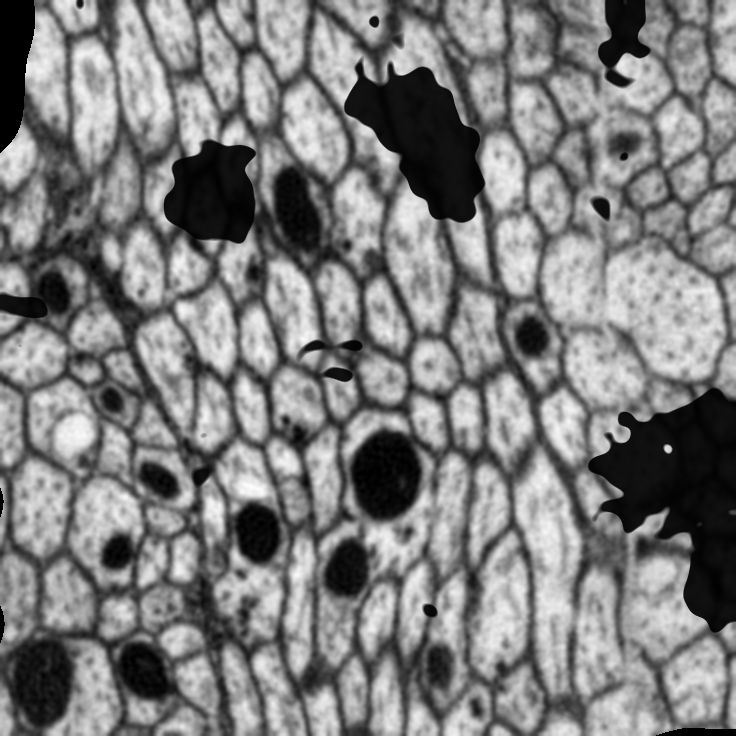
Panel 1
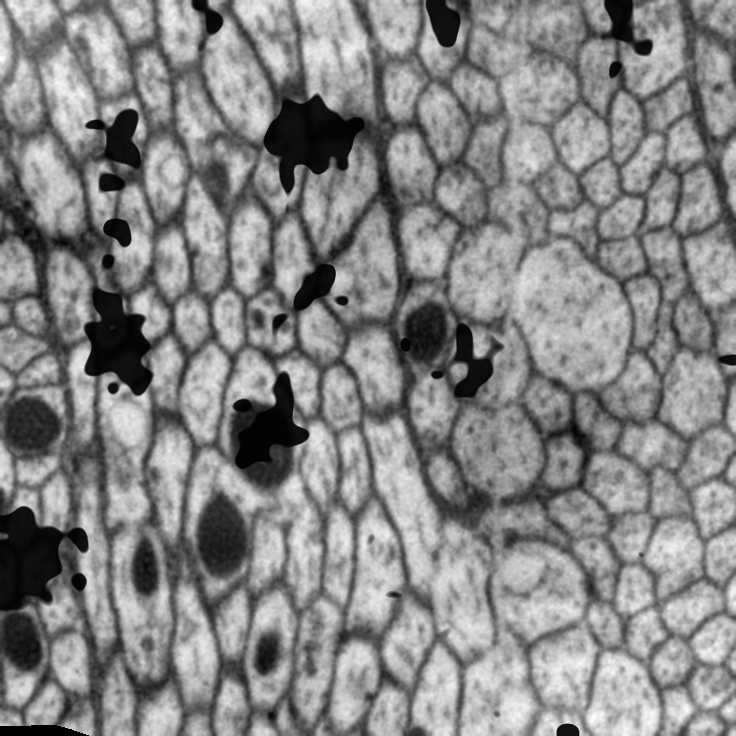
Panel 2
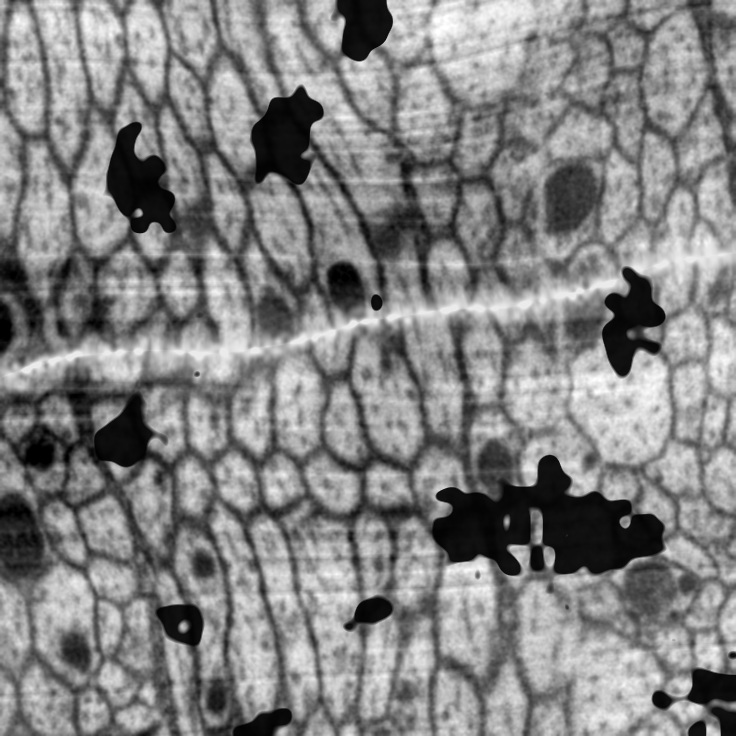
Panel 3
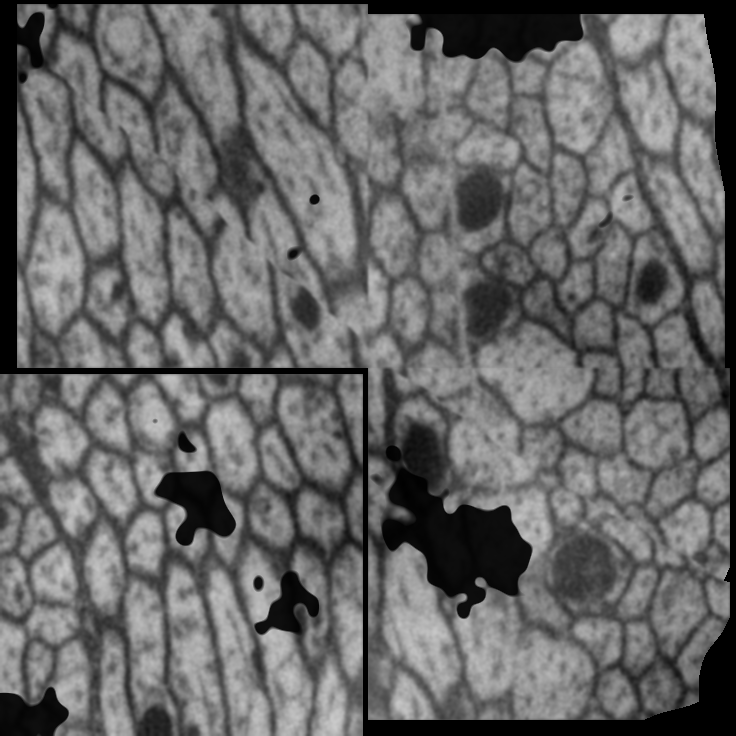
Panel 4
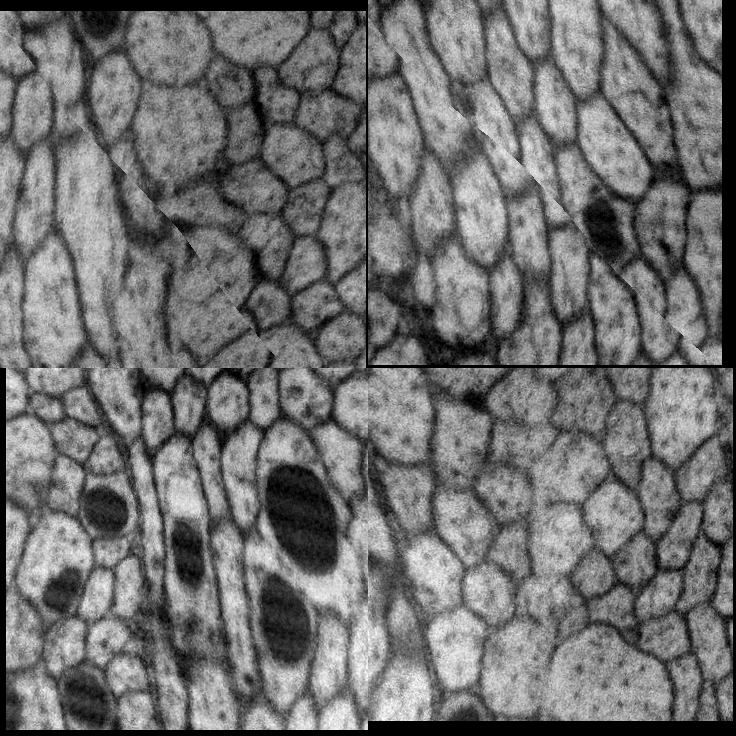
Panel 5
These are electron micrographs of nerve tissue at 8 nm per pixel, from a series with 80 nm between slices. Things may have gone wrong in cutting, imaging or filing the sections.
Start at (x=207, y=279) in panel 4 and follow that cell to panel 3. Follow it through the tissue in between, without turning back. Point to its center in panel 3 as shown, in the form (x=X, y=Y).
(x=227, y=205)

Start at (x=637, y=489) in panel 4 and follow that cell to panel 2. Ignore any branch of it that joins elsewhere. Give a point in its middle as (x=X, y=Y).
(x=658, y=446)

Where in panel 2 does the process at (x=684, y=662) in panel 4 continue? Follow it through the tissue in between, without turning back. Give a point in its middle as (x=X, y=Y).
(x=683, y=614)

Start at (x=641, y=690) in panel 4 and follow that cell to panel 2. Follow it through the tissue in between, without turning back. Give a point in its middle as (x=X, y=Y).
(x=645, y=634)

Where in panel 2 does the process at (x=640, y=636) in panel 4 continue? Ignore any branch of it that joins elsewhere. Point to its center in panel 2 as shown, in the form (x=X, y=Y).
(x=636, y=591)

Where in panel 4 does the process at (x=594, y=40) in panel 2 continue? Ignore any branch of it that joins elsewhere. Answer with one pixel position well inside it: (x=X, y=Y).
(x=529, y=122)

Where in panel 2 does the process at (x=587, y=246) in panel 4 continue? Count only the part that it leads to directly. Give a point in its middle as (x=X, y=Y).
(x=639, y=174)

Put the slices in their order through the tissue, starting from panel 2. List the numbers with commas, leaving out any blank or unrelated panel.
2, 5, 1, 3, 4

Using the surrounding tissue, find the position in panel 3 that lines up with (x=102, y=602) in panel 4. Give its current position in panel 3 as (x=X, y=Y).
(x=161, y=569)

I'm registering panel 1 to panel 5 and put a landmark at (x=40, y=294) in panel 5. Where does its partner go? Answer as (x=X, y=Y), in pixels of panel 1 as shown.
(x=491, y=570)

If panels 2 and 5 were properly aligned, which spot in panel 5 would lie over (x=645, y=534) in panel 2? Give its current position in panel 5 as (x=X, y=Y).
(x=322, y=197)

